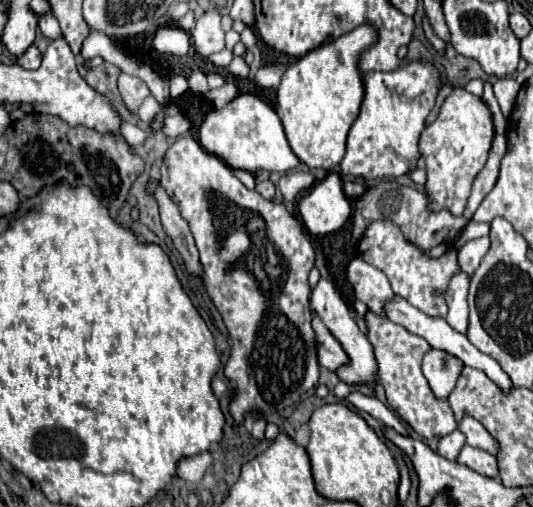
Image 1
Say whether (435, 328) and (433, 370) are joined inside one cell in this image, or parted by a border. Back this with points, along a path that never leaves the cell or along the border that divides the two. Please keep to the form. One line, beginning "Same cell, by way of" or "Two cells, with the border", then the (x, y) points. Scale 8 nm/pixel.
Two cells, with the border (431, 348), (447, 351), (450, 355), (453, 355), (454, 357), (460, 359), (460, 361), (462, 361), (464, 365)

